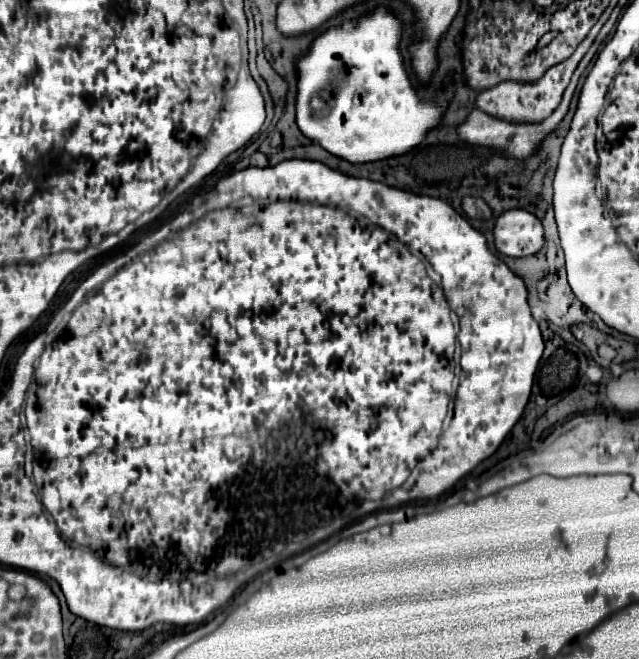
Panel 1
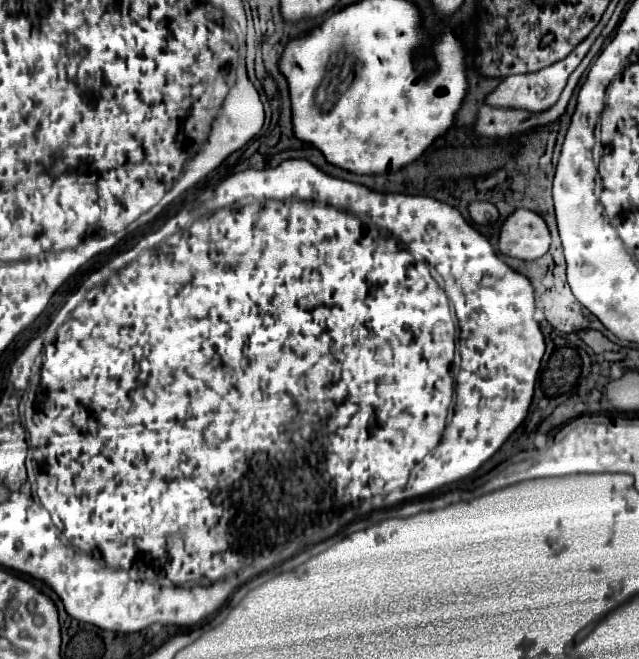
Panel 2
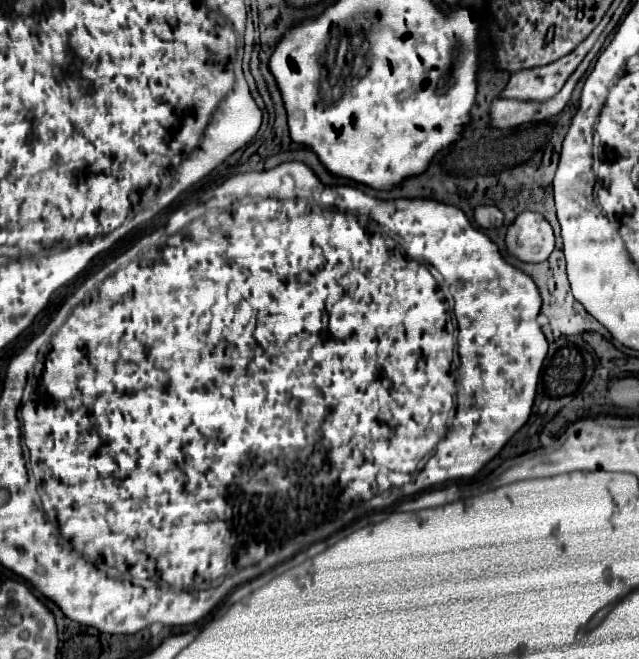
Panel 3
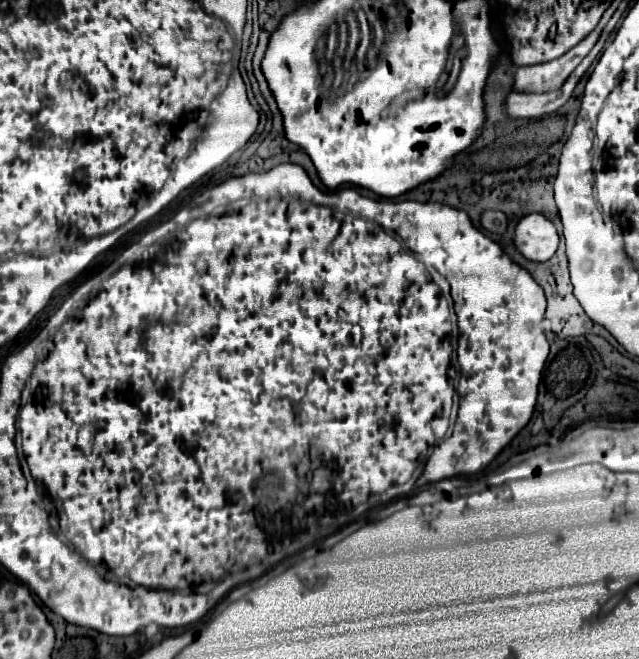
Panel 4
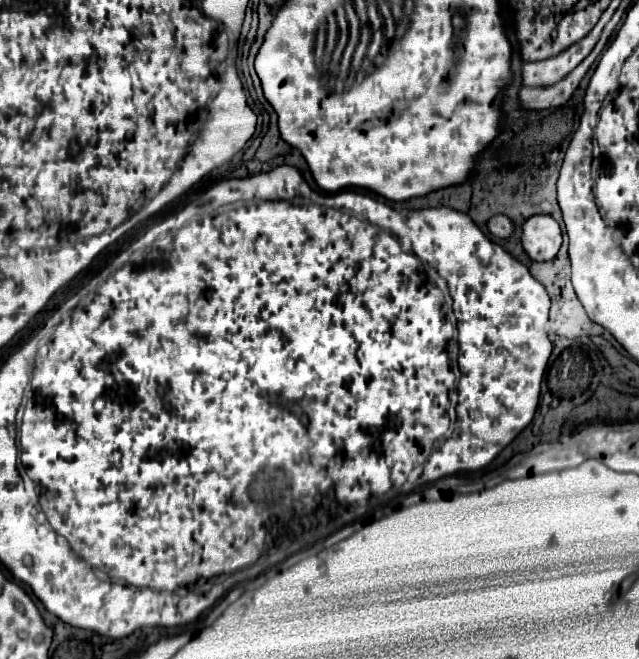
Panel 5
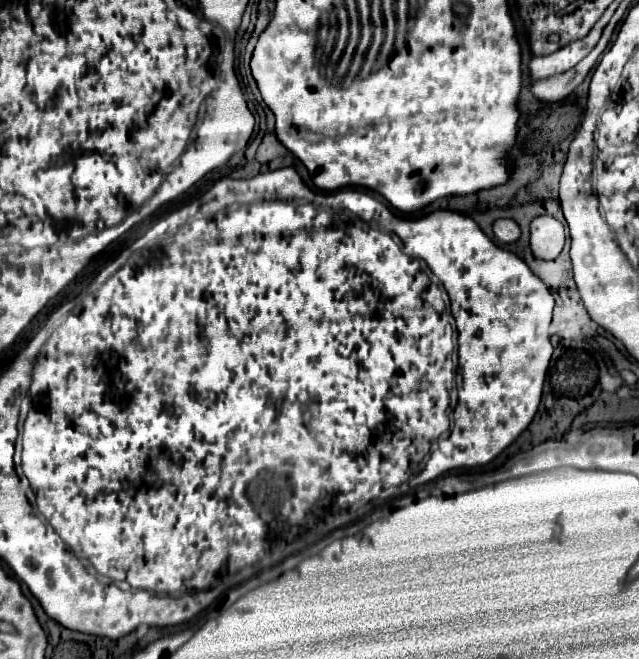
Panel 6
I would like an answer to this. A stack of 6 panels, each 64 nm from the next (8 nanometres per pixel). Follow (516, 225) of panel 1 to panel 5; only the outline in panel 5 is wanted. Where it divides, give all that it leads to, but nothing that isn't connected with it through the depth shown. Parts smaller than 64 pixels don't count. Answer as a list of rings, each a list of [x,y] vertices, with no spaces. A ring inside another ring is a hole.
[[[536,214],[522,224],[520,242],[532,260],[544,262],[544,260],[552,260],[560,250],[562,232],[552,216]]]

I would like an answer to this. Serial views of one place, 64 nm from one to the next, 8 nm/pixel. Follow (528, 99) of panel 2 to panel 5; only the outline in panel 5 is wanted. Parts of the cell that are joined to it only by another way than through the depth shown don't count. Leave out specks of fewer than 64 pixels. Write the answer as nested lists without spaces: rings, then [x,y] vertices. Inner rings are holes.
[[[614,2],[602,14],[602,18],[598,20],[596,28],[588,36],[578,40],[574,46],[564,50],[562,56],[556,56],[556,58],[550,58],[550,60],[542,60],[542,62],[524,64],[522,66],[522,86],[526,86],[526,88],[548,88],[548,86],[558,84],[566,74],[570,74],[590,54],[590,50],[598,42],[598,36],[600,36],[602,28],[606,26],[610,16],[614,14],[614,6],[618,6],[618,4]]]

